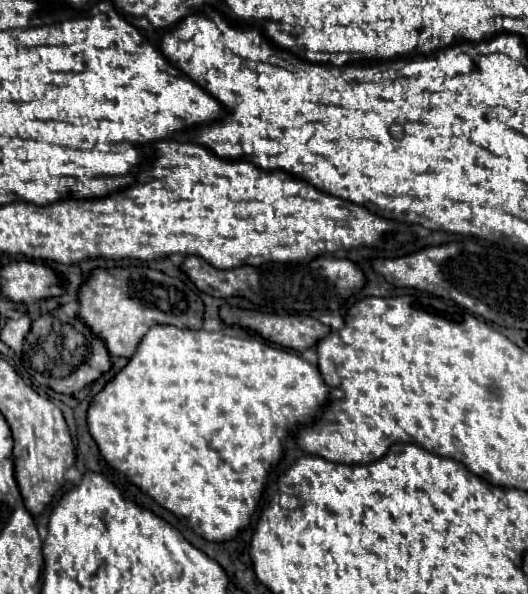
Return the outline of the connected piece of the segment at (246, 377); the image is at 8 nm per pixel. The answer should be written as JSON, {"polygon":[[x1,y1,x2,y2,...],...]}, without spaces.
{"polygon":[[156,324,140,340,134,356,126,362,126,366,116,376,112,376,104,384,104,388,92,398,92,402,88,406,88,430,98,444,102,458,114,470,122,472,130,484,134,484,144,494,154,498,160,506,170,510,180,520,186,520,186,524,198,536,212,540,212,542,224,542,224,540,234,538,242,528,248,526,250,516,254,514,258,500,262,496,262,490,266,486,268,470,274,464,278,464,278,460,282,458,282,444,290,438,290,432,298,424,310,424,324,402,328,402,330,398,342,398,342,396,344,396,342,390,334,390,324,384,324,380,314,364,308,364,296,352,274,348,253,335,250,335,249,338,249,334,243,329,223,327,218,332,206,332,206,330,178,328,172,324]]}

